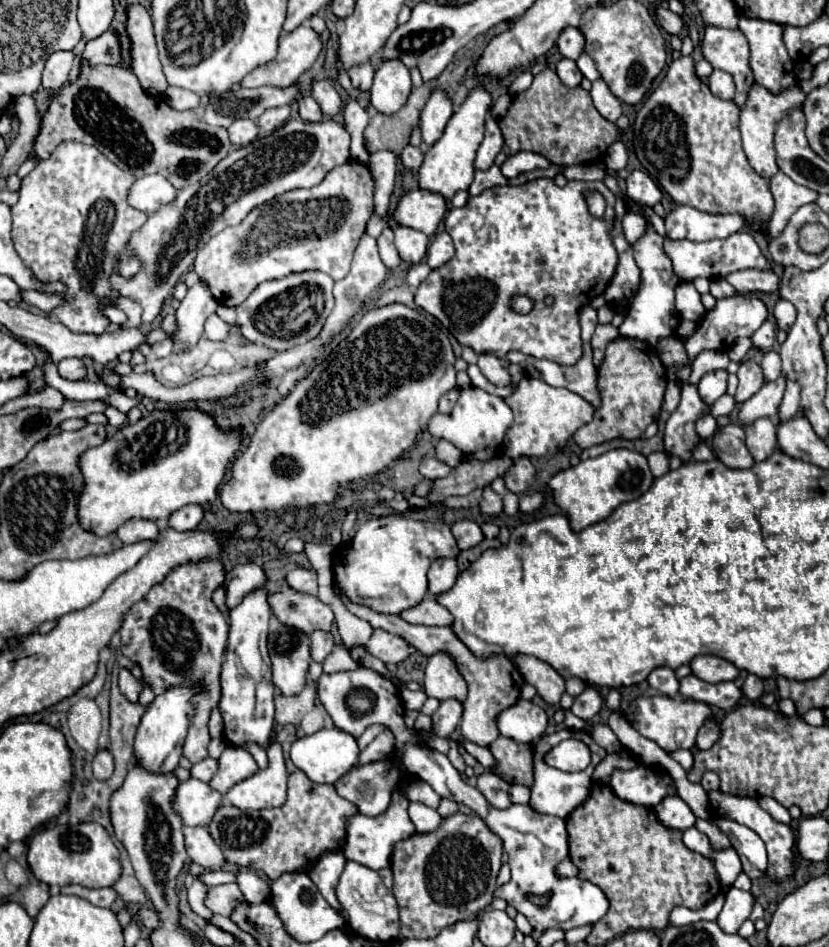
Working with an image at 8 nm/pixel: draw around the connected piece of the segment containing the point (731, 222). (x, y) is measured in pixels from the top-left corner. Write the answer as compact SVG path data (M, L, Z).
M679 205L665 217L665 227L669 239L709 241L739 233L745 227L745 219L737 215L711 215L689 205Z

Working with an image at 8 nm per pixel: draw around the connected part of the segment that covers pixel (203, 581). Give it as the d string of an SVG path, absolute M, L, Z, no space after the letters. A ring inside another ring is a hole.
M221 559L175 567L161 583L157 583L149 591L149 595L143 601L139 601L123 617L123 623L119 627L121 653L141 667L143 683L153 691L153 695L161 695L167 689L175 689L175 687L191 687L191 695L193 695L191 697L191 727L183 743L183 755L191 763L201 761L201 757L207 757L207 747L211 743L207 723L209 723L211 711L217 709L221 701L221 661L223 661L223 653L227 645L229 625L223 613L219 611L219 607L213 603L213 593L219 587L225 587L227 571L229 569Z

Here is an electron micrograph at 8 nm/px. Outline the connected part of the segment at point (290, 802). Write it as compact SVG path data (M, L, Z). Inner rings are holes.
M295 771L289 775L285 805L261 811L241 811L225 803L215 811L207 829L227 863L251 867L263 871L269 879L277 879L287 871L309 871L325 851L343 849L345 821L357 812L353 803L337 795L333 785L317 785L305 773Z

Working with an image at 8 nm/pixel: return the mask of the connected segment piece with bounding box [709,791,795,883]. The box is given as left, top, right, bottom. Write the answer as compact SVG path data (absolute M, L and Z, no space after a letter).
M709 791L709 801L711 801L711 811L717 817L725 817L725 819L733 819L737 823L743 823L765 841L765 847L769 853L767 877L771 883L783 883L785 879L795 875L795 831L791 825L775 821L767 811L763 811L759 807L757 799L751 799L751 797L735 797L735 795L727 795L721 791Z

